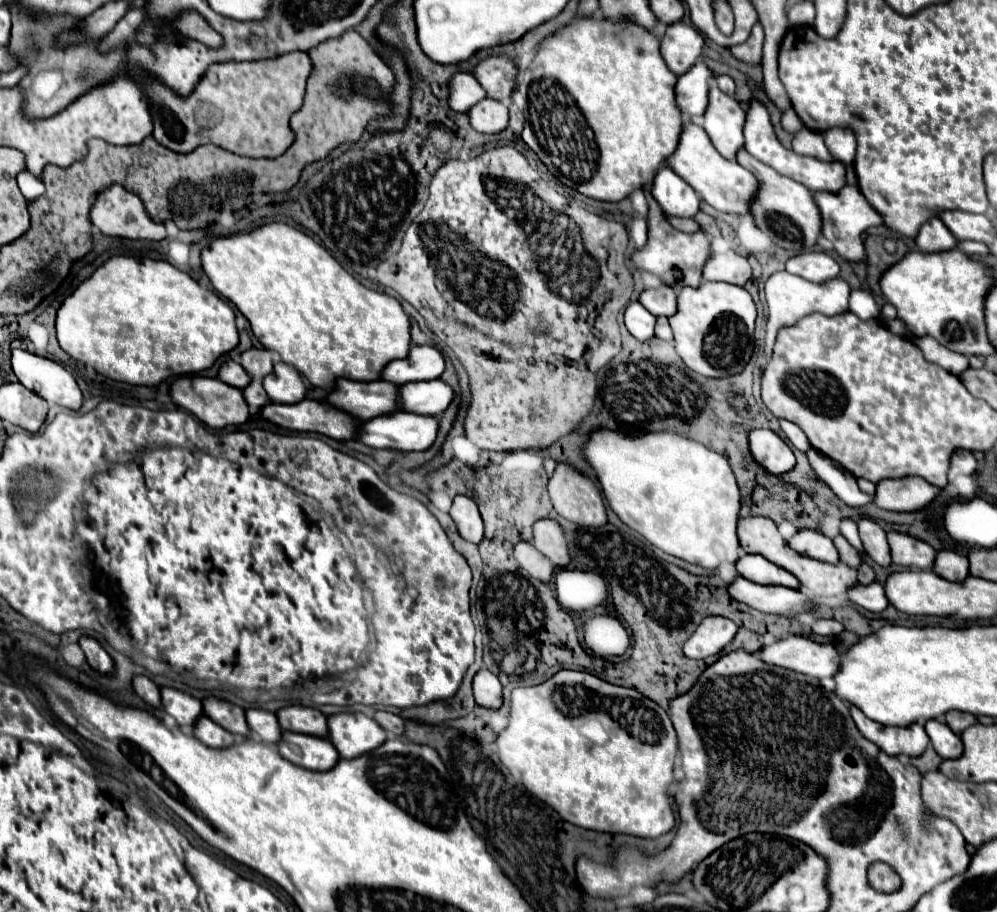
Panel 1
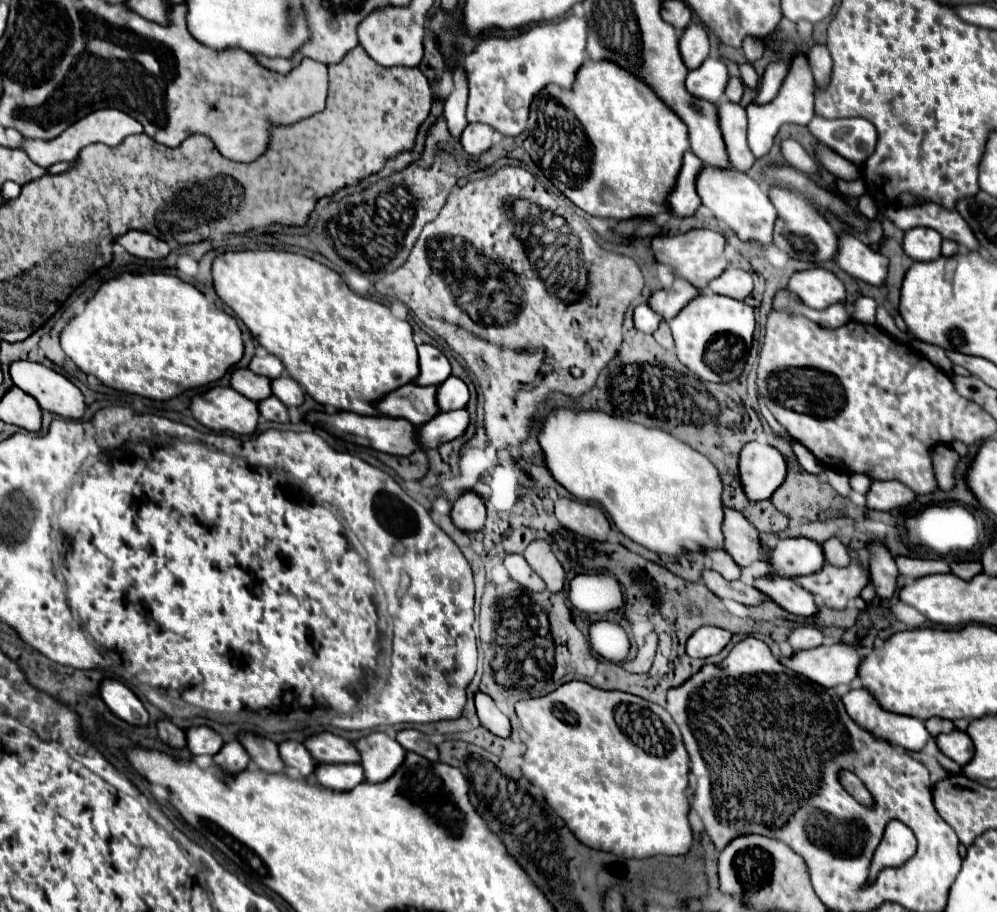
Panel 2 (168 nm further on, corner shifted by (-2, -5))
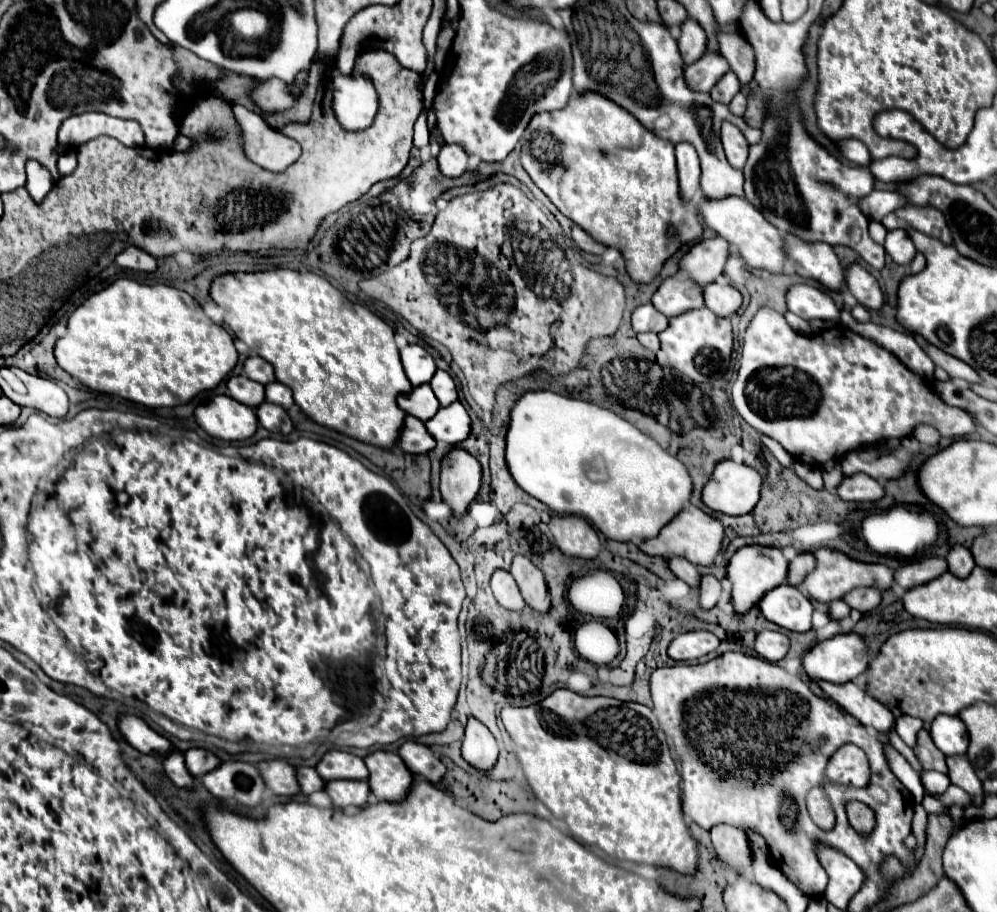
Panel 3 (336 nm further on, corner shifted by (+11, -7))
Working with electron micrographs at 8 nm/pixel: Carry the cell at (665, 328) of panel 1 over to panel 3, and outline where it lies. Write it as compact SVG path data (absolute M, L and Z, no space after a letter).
M639 333L637 335L639 343L651 351L659 351L659 337L655 333Z

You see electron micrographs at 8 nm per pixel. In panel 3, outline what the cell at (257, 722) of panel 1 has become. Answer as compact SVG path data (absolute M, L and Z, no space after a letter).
M297 767L297 781L305 795L323 789L323 779L319 779L319 775L313 767Z

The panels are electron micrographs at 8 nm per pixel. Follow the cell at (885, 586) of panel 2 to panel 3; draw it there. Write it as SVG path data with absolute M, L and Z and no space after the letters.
M865 587L865 589L853 589L843 597L853 609L861 613L869 613L881 603L881 591L877 587Z

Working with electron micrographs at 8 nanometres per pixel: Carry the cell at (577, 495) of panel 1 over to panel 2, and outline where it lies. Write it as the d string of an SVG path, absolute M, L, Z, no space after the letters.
M558 499L554 503L556 507L556 517L558 521L592 541L606 541L610 533L610 523L604 515L604 511L596 505L588 505L584 501L574 501L574 499Z

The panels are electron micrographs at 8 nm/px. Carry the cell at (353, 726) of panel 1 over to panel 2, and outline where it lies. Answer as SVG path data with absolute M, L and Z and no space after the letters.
M372 733L354 743L362 755L364 775L370 783L386 781L404 763L406 749L386 733Z

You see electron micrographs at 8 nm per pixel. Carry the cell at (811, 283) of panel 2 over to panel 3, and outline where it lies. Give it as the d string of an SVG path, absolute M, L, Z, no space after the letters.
M797 283L787 289L787 307L803 319L823 319L839 323L839 307L831 295L815 285Z

